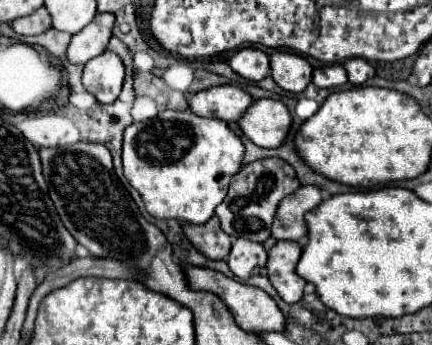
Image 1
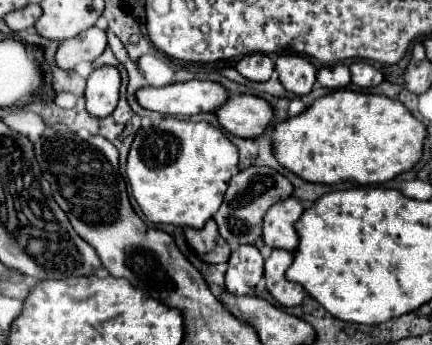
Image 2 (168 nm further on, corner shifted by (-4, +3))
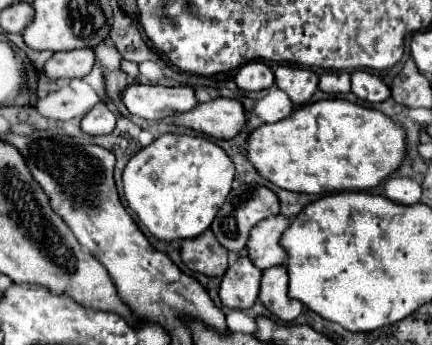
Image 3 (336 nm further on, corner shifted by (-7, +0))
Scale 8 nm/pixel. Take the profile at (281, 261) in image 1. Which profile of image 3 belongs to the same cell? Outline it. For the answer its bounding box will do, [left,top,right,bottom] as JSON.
[260,265,302,323]

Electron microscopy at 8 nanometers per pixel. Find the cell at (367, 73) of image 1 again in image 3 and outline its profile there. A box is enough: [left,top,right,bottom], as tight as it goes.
[352,69,390,103]

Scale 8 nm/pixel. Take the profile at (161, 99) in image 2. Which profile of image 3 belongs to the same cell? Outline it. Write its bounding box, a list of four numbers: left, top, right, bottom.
[122,85,200,119]

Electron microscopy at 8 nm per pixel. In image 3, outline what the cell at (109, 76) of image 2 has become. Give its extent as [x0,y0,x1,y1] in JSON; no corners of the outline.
[82,101,116,135]

